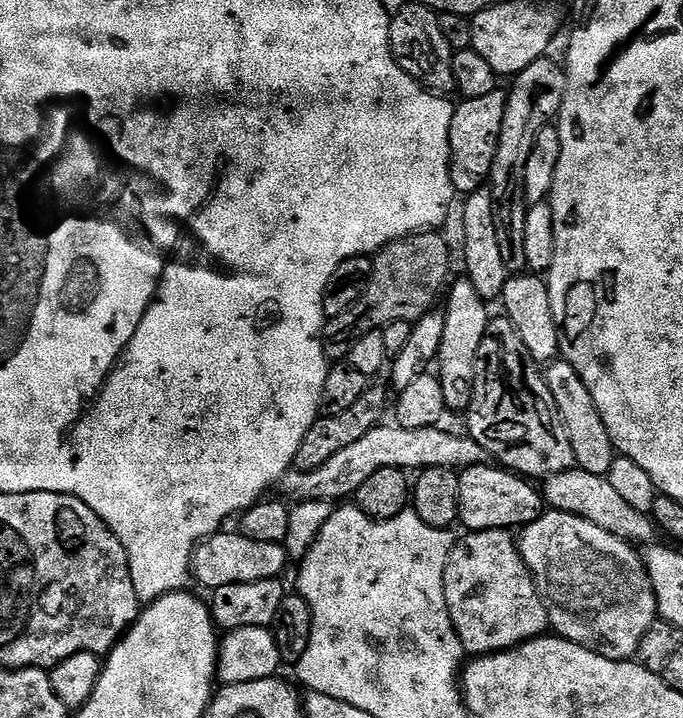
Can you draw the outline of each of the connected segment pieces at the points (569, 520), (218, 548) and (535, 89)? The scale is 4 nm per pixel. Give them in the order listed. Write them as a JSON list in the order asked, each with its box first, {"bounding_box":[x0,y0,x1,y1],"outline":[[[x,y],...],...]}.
[{"bounding_box":[518,510,658,660],"outline":[[[555,510],[545,511],[544,515],[539,516],[534,523],[524,525],[518,536],[518,543],[522,558],[526,562],[528,569],[532,571],[536,588],[544,599],[544,605],[548,611],[548,623],[555,635],[561,636],[564,640],[574,642],[594,654],[605,656],[611,660],[632,660],[639,653],[642,637],[646,635],[646,630],[650,630],[650,626],[658,619],[658,613],[656,611],[656,595],[644,565],[644,557],[633,545],[614,534],[606,534],[606,530],[594,526],[594,522],[586,522],[586,518],[578,518],[574,514],[566,514],[565,512]]]},{"bounding_box":[192,530,290,590],"outline":[[[221,530],[196,545],[192,554],[192,580],[200,583],[205,590],[241,584],[262,582],[283,577],[284,567],[290,564],[290,557],[283,544],[274,542],[253,542],[241,536],[239,531]]]},{"bounding_box":[490,58,568,274],"outline":[[[549,58],[536,60],[526,70],[522,70],[511,81],[512,89],[507,89],[506,112],[502,118],[502,134],[498,138],[498,150],[494,154],[494,166],[490,177],[490,187],[494,198],[494,222],[498,226],[498,251],[502,253],[502,262],[509,274],[520,274],[527,269],[525,253],[525,227],[529,205],[524,198],[524,175],[526,162],[530,158],[530,150],[534,150],[534,142],[538,138],[538,130],[553,123],[559,117],[560,107],[564,101],[564,91],[568,74],[563,63],[555,64]]]}]

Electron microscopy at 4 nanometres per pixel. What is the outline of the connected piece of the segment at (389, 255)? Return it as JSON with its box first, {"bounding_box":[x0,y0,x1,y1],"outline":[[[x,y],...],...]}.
{"bounding_box":[322,230,450,361],"outline":[[[436,230],[415,232],[412,236],[404,236],[393,244],[387,244],[375,253],[370,282],[362,298],[358,298],[358,302],[354,302],[350,310],[331,317],[325,323],[322,339],[328,361],[347,361],[352,344],[358,342],[362,334],[381,331],[390,322],[421,320],[437,307],[450,280],[448,244],[439,236],[440,234]]]}

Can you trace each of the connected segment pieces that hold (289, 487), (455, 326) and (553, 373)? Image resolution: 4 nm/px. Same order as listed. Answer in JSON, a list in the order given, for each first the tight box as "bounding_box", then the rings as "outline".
[{"bounding_box":[282,426,486,502],"outline":[[[381,426],[372,428],[354,446],[346,446],[346,450],[338,450],[330,462],[322,462],[318,470],[309,472],[289,471],[282,481],[283,495],[293,496],[292,500],[327,500],[344,502],[355,497],[356,491],[370,478],[370,474],[378,474],[383,468],[402,468],[405,470],[423,470],[426,468],[450,468],[463,470],[475,464],[485,463],[486,453],[478,442],[474,442],[467,434],[459,436],[456,432],[443,432],[443,427],[423,428],[422,430],[406,430],[399,426]]]},{"bounding_box":[438,278,490,414],"outline":[[[467,278],[455,280],[451,281],[446,292],[446,299],[443,301],[445,304],[442,304],[444,329],[442,330],[442,346],[438,357],[438,375],[445,409],[449,413],[460,412],[460,414],[464,414],[472,404],[478,346],[482,346],[482,338],[486,338],[490,319],[490,313],[488,313],[490,304],[489,301],[482,298],[482,294],[478,294],[478,290],[474,290],[474,286]]]},{"bounding_box":[543,358,618,476],"outline":[[[563,358],[553,360],[543,369],[543,374],[546,386],[550,386],[550,394],[554,394],[554,402],[566,426],[566,434],[570,434],[570,446],[574,446],[576,467],[586,474],[607,476],[610,466],[614,466],[618,453],[614,442],[610,442],[606,422],[602,422],[602,414],[598,414],[598,406],[594,406],[590,390],[586,390],[586,382],[578,378],[578,370],[574,370],[574,366],[570,366],[570,362]]]}]

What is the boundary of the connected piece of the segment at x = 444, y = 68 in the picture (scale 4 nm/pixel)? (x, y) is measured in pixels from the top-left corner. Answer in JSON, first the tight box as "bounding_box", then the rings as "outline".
{"bounding_box":[390,2,456,94],"outline":[[[409,2],[405,8],[394,13],[391,21],[390,42],[398,66],[402,66],[406,74],[413,76],[425,88],[437,94],[448,94],[448,91],[451,93],[456,87],[452,65],[453,51],[450,42],[446,42],[446,34],[442,34],[440,29],[441,17],[422,2]]]}

